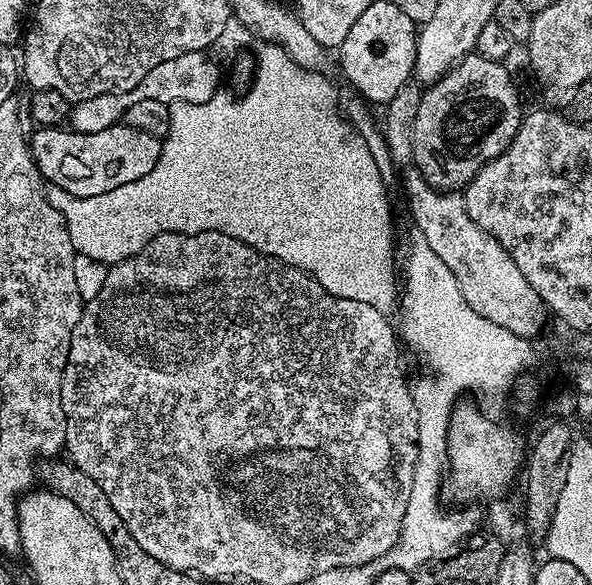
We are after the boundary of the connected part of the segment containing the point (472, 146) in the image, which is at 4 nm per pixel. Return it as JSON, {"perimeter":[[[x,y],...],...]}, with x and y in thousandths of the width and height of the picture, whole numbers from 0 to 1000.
{"perimeter":[[[792,94],[711,157],[706,197],[699,197],[696,272],[699,287],[715,299],[720,313],[726,313],[726,320],[745,326],[780,326],[801,306],[801,299],[821,285],[821,279],[841,272],[841,265],[861,251],[882,205],[882,185],[858,115],[843,104]]]}

